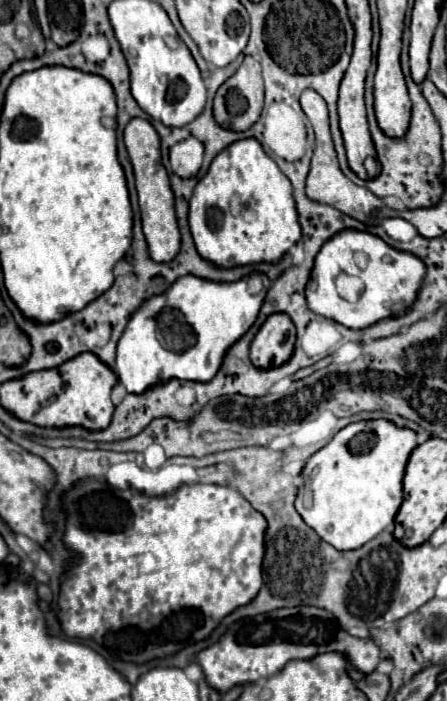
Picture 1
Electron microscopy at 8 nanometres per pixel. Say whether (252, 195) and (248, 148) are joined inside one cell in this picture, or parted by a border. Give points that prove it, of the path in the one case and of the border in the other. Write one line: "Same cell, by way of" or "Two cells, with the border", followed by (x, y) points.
Same cell, by way of (256, 194)

